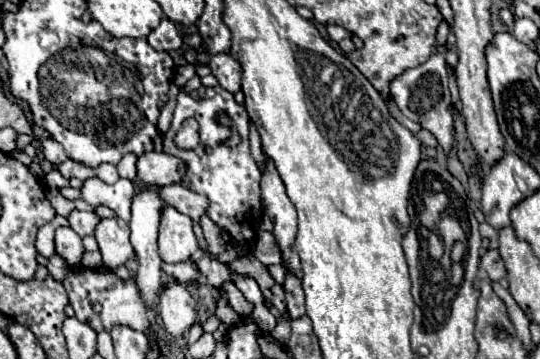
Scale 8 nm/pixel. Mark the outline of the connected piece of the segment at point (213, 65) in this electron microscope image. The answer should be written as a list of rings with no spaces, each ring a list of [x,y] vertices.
[[[227,52],[211,56],[209,68],[211,68],[211,74],[219,80],[219,84],[227,92],[235,94],[235,92],[241,90],[241,68]]]

